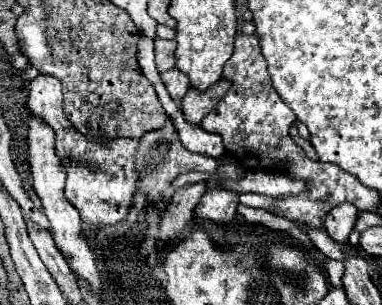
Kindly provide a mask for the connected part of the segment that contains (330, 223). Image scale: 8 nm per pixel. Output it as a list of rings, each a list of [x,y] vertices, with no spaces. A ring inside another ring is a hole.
[[[341,203],[337,207],[331,209],[331,213],[325,217],[323,225],[327,229],[327,233],[341,241],[341,243],[347,243],[347,237],[355,225],[355,219],[357,219],[357,207],[351,205],[351,203]]]

